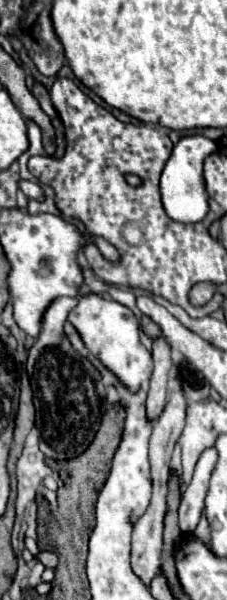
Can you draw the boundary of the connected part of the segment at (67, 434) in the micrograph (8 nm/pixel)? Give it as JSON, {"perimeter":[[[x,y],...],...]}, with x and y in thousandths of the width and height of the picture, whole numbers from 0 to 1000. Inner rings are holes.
{"perimeter":[[[251,497],[198,520],[189,550],[128,583],[119,623],[145,647],[145,667],[163,680],[154,707],[181,717],[181,753],[233,767],[313,767],[383,750],[445,697],[480,680],[463,663],[463,643],[445,623],[383,597],[357,597],[278,557],[278,540],[304,517],[339,507],[339,497]]]}

